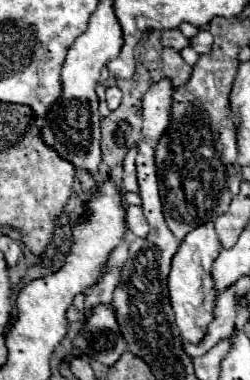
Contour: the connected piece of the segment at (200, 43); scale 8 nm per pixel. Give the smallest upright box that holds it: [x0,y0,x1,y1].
[191,30,213,54]

